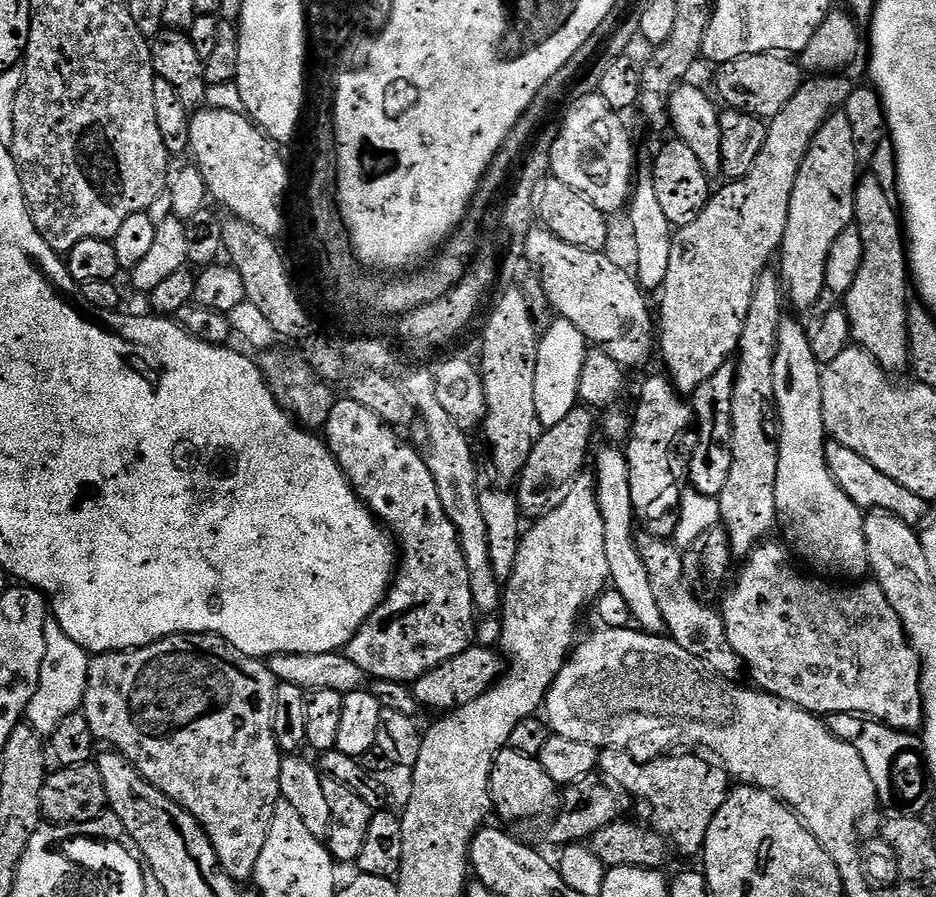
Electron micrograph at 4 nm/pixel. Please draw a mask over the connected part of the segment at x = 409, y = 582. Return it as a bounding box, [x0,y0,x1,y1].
[322,399,478,685]

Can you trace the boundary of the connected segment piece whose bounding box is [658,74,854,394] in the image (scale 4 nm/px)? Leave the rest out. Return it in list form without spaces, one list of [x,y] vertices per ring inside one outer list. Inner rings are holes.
[[[844,74],[817,75],[803,81],[801,88],[778,114],[767,121],[766,143],[762,145],[750,174],[741,180],[721,183],[721,188],[711,193],[708,205],[690,222],[690,226],[675,229],[670,246],[670,266],[666,280],[659,289],[658,308],[658,356],[664,359],[663,371],[672,381],[676,391],[691,394],[706,382],[706,378],[729,363],[737,355],[742,338],[742,326],[746,326],[746,314],[750,314],[750,302],[754,302],[754,286],[758,278],[773,263],[779,253],[780,243],[786,234],[786,218],[790,214],[790,194],[794,194],[794,182],[798,170],[814,134],[826,122],[832,112],[843,109],[854,89],[853,82]]]

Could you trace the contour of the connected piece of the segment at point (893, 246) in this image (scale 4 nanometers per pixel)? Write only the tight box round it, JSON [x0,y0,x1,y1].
[842,174,910,374]

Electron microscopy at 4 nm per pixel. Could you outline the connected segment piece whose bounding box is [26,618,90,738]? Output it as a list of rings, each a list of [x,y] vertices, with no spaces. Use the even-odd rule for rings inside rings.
[[[49,618],[46,622],[46,654],[42,657],[42,674],[26,713],[26,722],[41,738],[51,738],[66,718],[83,709],[89,659],[88,651],[78,646],[78,642],[74,642],[74,638],[70,638],[70,634],[66,634],[54,618]]]

